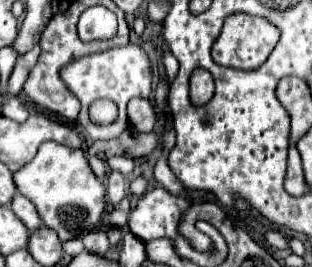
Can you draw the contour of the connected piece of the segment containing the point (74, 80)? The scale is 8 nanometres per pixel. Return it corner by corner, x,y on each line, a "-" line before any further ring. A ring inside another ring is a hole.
127,44
127,46
121,46
121,48
113,48
109,52
103,52
103,54
93,54
93,56
87,56
87,58
81,58
81,60
75,60
71,64
67,64
63,70
61,70
61,78
65,80
67,88
81,100
81,112
79,112
79,124
87,130
89,138
95,140
95,138
113,138
113,136
119,136
119,132
123,131
128,122
127,101
130,100
130,96
141,96
148,99
151,94
151,80
153,80
153,74
151,74
151,66
149,66
149,58
147,54
141,50
141,46
135,46
135,44
-
97,98
109,98
117,104
119,108
119,116
117,116
117,122
113,126
97,126
97,124
85,124
85,112
89,110
91,102
97,100

